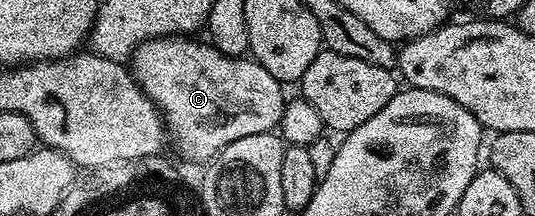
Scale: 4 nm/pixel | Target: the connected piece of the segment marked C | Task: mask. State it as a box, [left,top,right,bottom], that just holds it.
[129,34,285,162]

